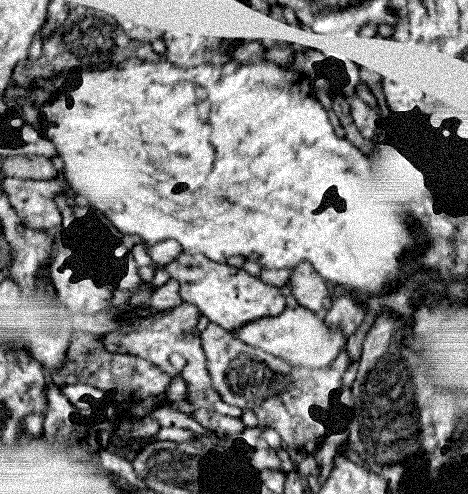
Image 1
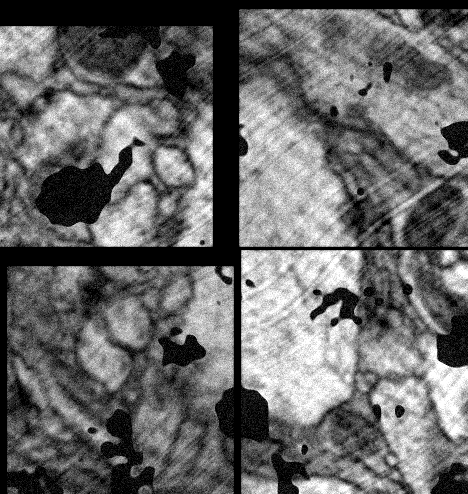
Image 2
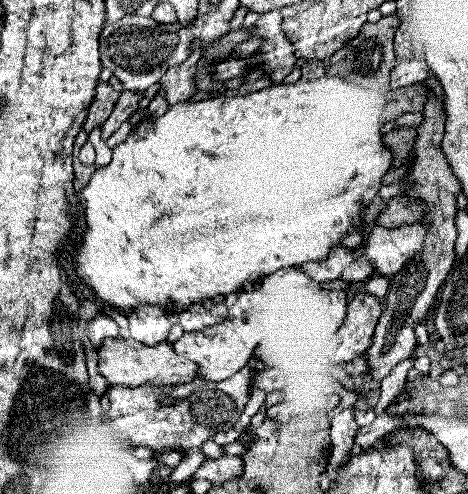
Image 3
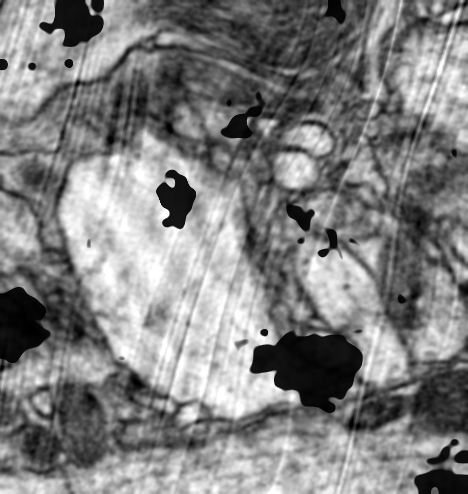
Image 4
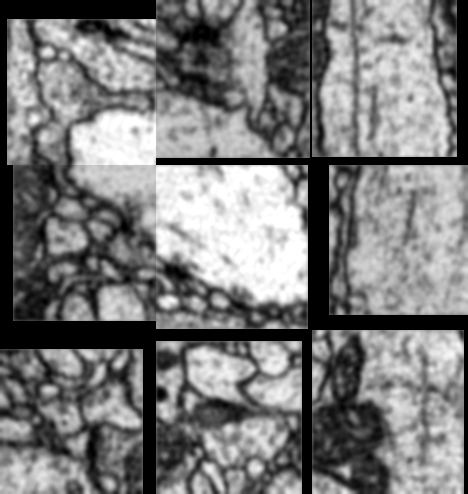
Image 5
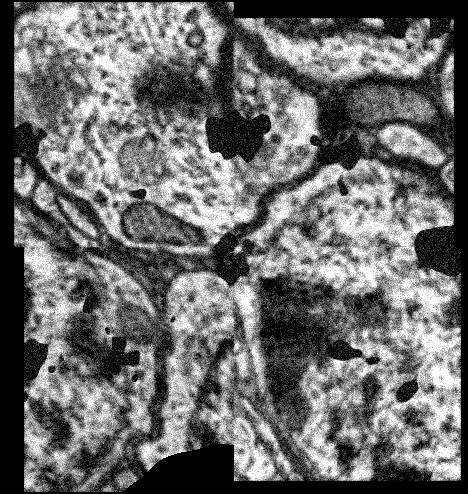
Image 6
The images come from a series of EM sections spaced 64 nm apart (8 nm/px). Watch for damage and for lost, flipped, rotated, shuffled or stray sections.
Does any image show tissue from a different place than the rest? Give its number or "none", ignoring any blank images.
6

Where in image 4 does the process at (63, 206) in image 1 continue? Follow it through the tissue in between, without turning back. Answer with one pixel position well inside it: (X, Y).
(258, 154)

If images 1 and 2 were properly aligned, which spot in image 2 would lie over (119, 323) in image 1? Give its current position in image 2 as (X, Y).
(83, 306)

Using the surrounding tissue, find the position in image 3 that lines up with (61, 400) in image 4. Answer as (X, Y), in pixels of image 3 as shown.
(163, 33)

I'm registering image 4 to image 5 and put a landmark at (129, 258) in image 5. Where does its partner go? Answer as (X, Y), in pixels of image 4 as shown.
(250, 186)

